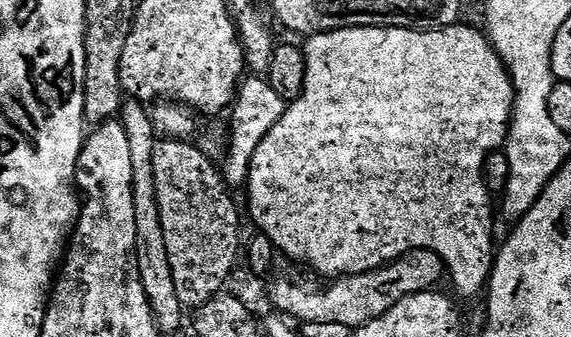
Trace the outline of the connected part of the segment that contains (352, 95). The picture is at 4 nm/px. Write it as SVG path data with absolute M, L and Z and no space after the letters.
M462 26L441 27L439 31L413 31L407 27L345 27L339 31L325 31L319 35L311 35L305 40L306 72L304 73L304 89L300 93L300 97L287 106L284 117L280 117L280 121L276 121L276 125L272 125L268 137L264 137L264 141L260 141L260 149L256 149L256 157L252 157L250 178L247 179L245 185L245 190L250 191L250 215L254 218L255 225L258 226L257 230L261 234L267 235L274 248L281 254L283 251L288 258L295 259L298 263L307 263L316 274L327 275L327 280L333 281L339 277L368 273L372 269L383 267L386 263L394 262L394 260L410 251L434 251L446 262L448 279L454 282L455 289L464 298L470 299L473 295L478 294L481 296L487 290L496 254L496 242L494 243L494 215L496 219L496 211L495 208L494 211L490 208L492 192L486 187L482 170L486 164L486 158L495 154L505 144L506 137L510 134L510 117L514 114L514 82L510 80L510 73L507 71L506 66L503 65L501 57L494 51L489 38L479 28L478 32L474 27Z

